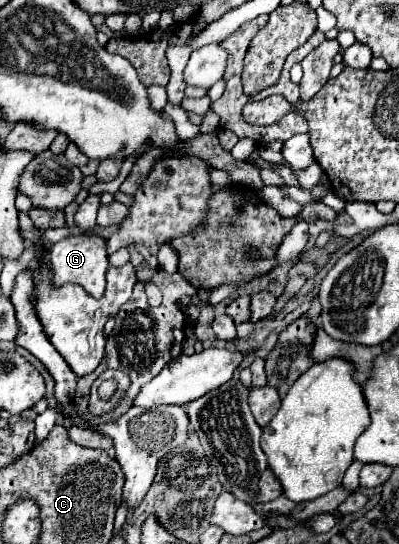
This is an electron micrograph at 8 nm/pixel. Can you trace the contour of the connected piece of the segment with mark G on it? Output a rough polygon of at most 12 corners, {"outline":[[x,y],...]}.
{"outline":[[71,235],[53,243],[53,283],[77,283],[99,299],[107,241]]}

